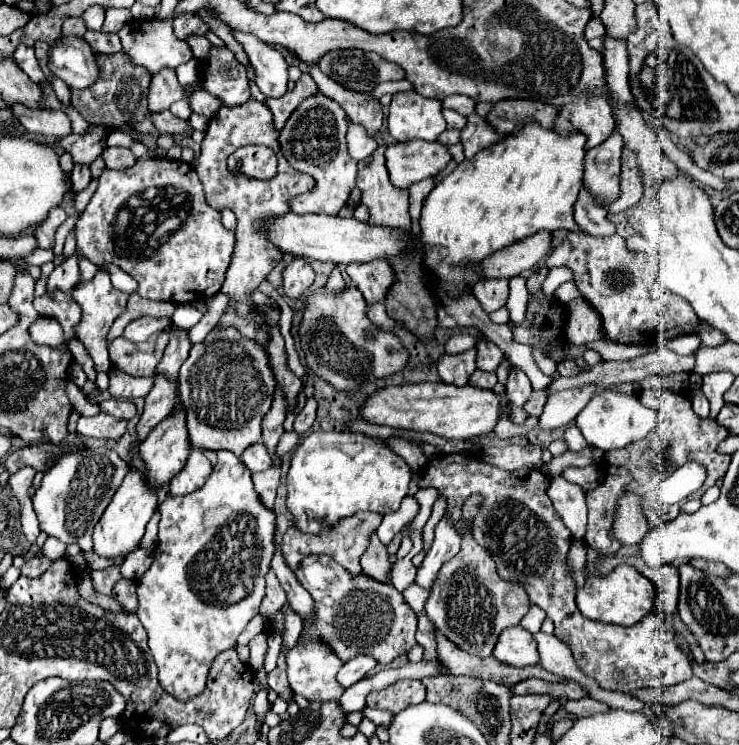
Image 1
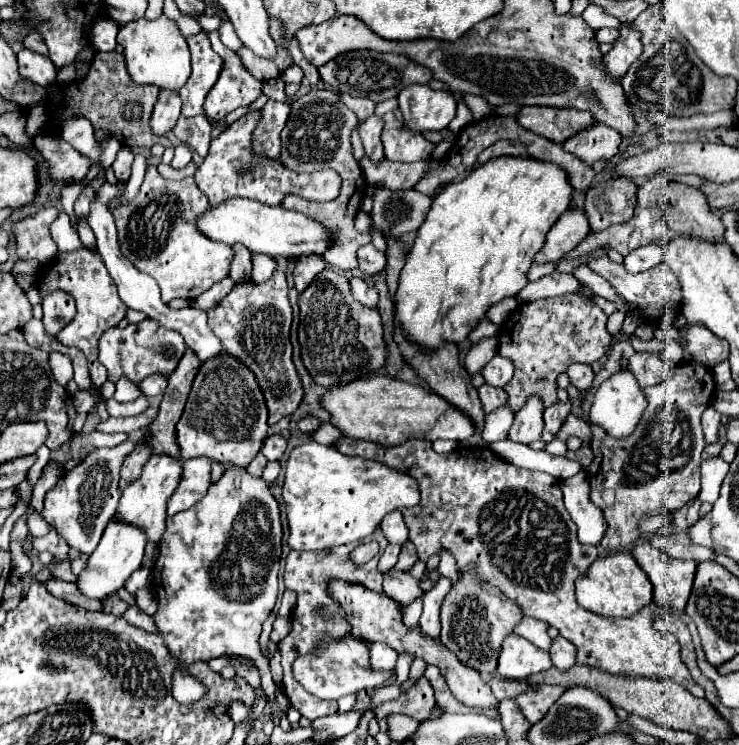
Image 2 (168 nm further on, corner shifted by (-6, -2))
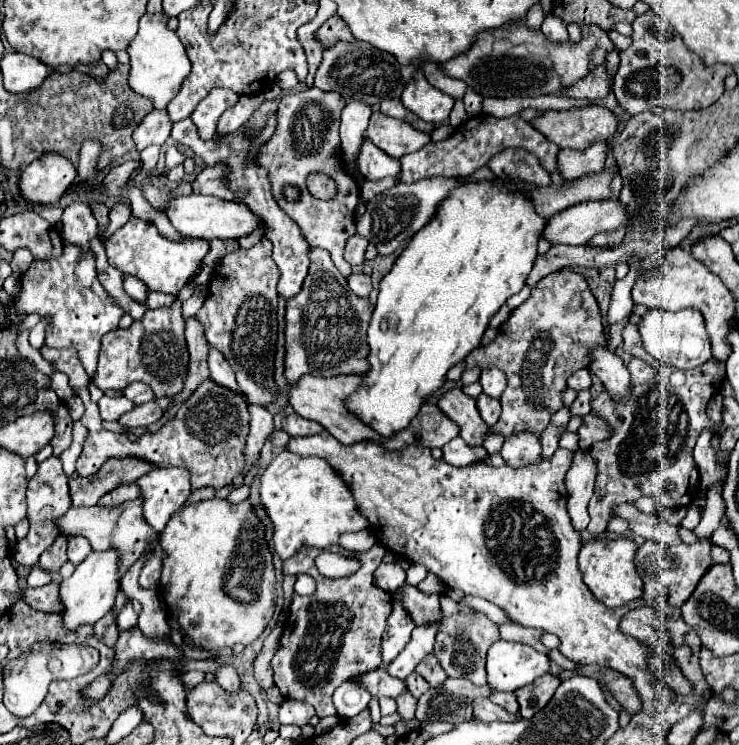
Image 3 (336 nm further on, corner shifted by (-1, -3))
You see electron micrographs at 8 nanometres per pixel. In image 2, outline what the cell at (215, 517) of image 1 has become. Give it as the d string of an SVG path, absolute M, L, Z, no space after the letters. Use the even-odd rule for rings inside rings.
M234 465L226 467L224 475L220 477L220 481L212 483L208 493L192 507L192 509L186 509L186 511L180 511L172 517L166 519L166 531L164 531L164 537L160 539L158 547L160 547L160 553L158 553L158 559L156 559L156 565L154 565L154 571L152 571L152 589L158 597L158 611L154 613L154 623L158 627L158 633L160 637L164 637L164 643L168 645L168 653L172 653L172 659L178 661L176 665L176 673L172 673L172 697L176 697L176 701L182 701L182 705L192 705L196 701L200 701L204 695L206 695L206 685L202 681L198 681L196 677L192 677L192 673L188 673L188 665L196 663L196 661L210 661L214 657L220 657L224 653L236 653L236 655L248 655L256 661L258 665L261 688L272 702L272 721L275 726L280 725L280 708L274 703L274 691L276 690L276 684L272 679L269 667L269 661L260 655L258 651L258 637L260 637L260 631L262 631L262 623L264 619L268 617L268 613L274 609L274 603L276 603L276 597L278 597L278 571L280 571L280 553L282 553L282 547L280 547L280 541L282 541L282 523L280 523L280 507L278 507L278 501L274 499L274 495L270 493L270 485L262 479L262 477L252 477L246 469L236 469Z

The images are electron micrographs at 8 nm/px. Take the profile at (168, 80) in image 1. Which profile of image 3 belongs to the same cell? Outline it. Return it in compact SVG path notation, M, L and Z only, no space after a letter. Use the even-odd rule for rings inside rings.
M153 110L151 114L147 114L147 118L143 118L143 122L135 128L135 134L133 134L133 142L137 150L141 152L151 144L163 146L171 134L171 124L173 122L163 110Z

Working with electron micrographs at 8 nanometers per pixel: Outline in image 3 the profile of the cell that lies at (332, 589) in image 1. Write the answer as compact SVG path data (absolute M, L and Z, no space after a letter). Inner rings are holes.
M475 698L473 714L481 722L515 722L515 720L519 720L519 716L507 714L507 710L503 710L501 706L495 706L489 698Z

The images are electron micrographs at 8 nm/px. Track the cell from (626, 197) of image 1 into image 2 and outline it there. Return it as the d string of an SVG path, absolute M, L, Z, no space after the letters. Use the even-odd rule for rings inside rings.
M608 177L608 181L596 181L586 193L586 215L592 231L604 231L610 225L630 221L636 207L634 181L628 177Z

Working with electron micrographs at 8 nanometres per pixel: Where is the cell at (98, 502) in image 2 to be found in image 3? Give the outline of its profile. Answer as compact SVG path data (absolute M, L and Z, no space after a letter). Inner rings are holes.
M69 538L69 550L67 550L67 556L69 556L69 562L73 562L75 566L81 564L91 552L91 544L85 540L85 538Z

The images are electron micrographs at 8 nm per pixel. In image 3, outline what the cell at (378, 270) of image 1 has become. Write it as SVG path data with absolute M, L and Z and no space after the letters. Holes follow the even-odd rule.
M353 234L347 240L347 250L343 252L343 258L347 258L347 262L351 266L361 266L365 262L365 248L367 248L367 240L359 234Z

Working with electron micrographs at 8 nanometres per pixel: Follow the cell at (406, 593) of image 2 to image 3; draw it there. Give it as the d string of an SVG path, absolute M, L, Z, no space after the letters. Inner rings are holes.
M403 584L397 592L417 626L425 626L427 622L441 622L443 616L439 606L439 594L423 594L419 588L409 584Z

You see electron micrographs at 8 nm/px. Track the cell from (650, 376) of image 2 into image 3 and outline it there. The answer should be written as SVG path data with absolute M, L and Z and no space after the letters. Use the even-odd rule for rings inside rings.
M633 358L627 368L631 372L631 384L647 384L647 382L653 382L655 378L655 370L639 358Z

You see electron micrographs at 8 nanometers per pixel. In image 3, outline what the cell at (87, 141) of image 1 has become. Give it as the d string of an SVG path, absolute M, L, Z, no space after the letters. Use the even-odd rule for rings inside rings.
M45 154L21 172L19 194L27 202L57 204L75 176L77 170L67 158L59 158L59 154Z

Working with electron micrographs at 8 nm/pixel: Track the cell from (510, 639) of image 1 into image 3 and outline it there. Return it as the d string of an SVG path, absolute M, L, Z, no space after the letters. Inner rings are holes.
M497 640L487 652L487 684L493 692L513 692L549 672L549 658L529 644Z

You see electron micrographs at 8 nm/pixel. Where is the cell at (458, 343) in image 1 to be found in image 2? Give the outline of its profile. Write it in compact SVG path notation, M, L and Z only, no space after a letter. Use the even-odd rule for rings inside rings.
M496 337L482 339L480 343L472 345L470 351L468 351L466 357L464 357L464 367L466 367L466 371L468 371L470 375L482 371L482 367L496 355L496 349L498 349L498 339L496 339Z

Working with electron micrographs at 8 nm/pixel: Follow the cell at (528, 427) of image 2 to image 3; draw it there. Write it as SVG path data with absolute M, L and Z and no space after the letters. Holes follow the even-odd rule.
M515 434L505 440L501 448L501 456L507 466L519 468L529 466L541 460L541 444L535 434Z

